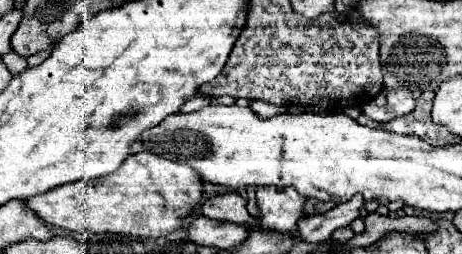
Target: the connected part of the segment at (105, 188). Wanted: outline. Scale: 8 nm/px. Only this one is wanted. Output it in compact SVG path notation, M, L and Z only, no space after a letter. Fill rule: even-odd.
M143 150L129 154L113 174L95 180L77 180L33 196L27 200L27 208L45 218L47 224L73 232L165 238L183 226L183 218L191 216L201 196L203 182L193 168Z

